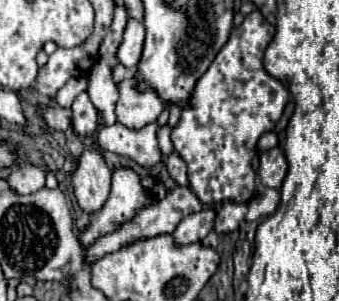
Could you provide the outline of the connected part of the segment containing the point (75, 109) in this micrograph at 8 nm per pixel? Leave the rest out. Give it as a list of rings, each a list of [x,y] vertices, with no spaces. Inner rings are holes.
[[[81,92],[73,106],[71,106],[71,112],[73,112],[73,130],[75,134],[81,134],[81,136],[91,136],[97,128],[97,112],[95,112],[95,106],[91,104],[87,92]]]

